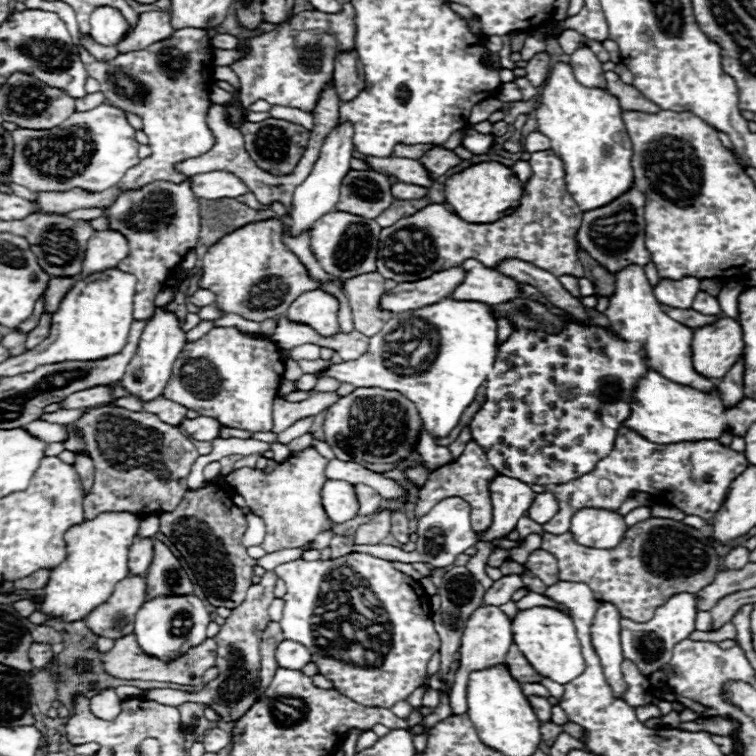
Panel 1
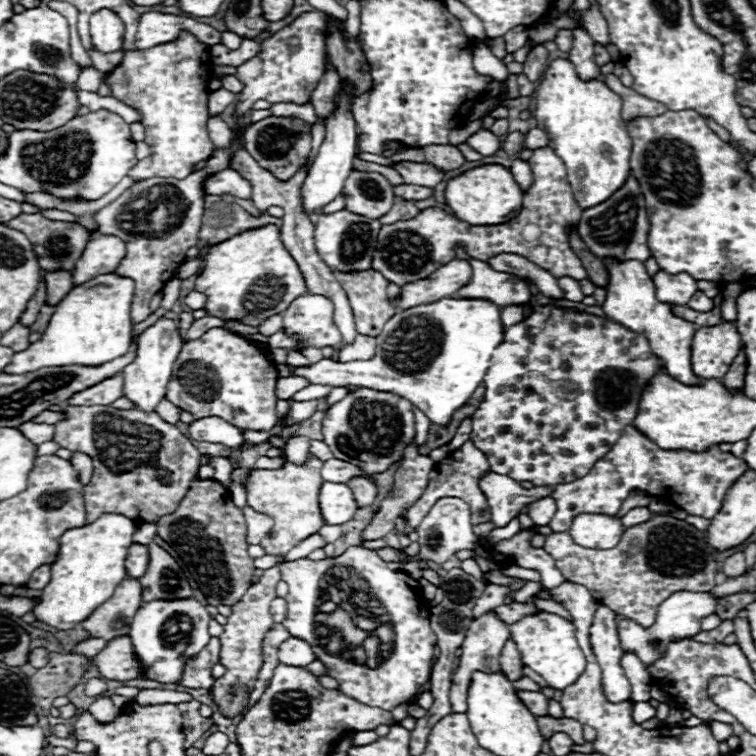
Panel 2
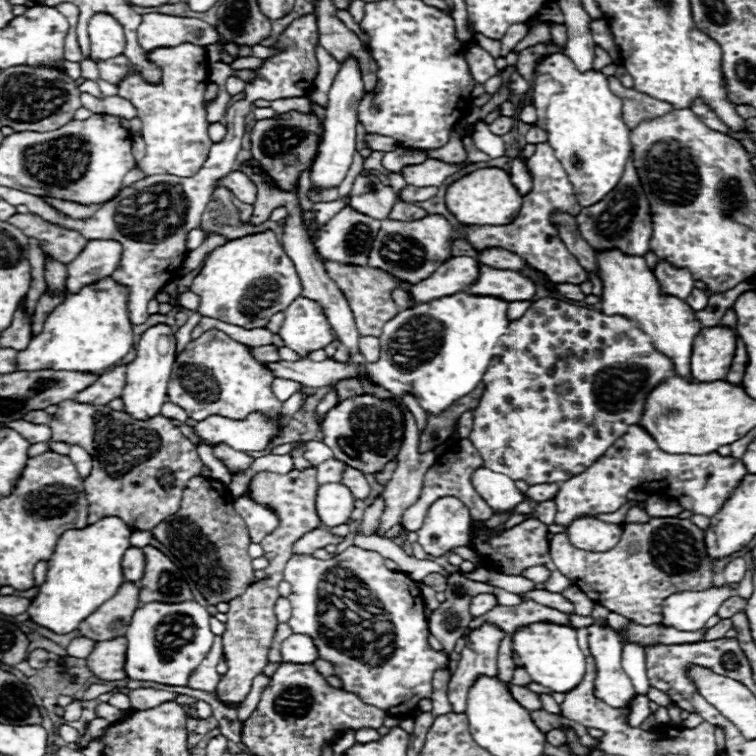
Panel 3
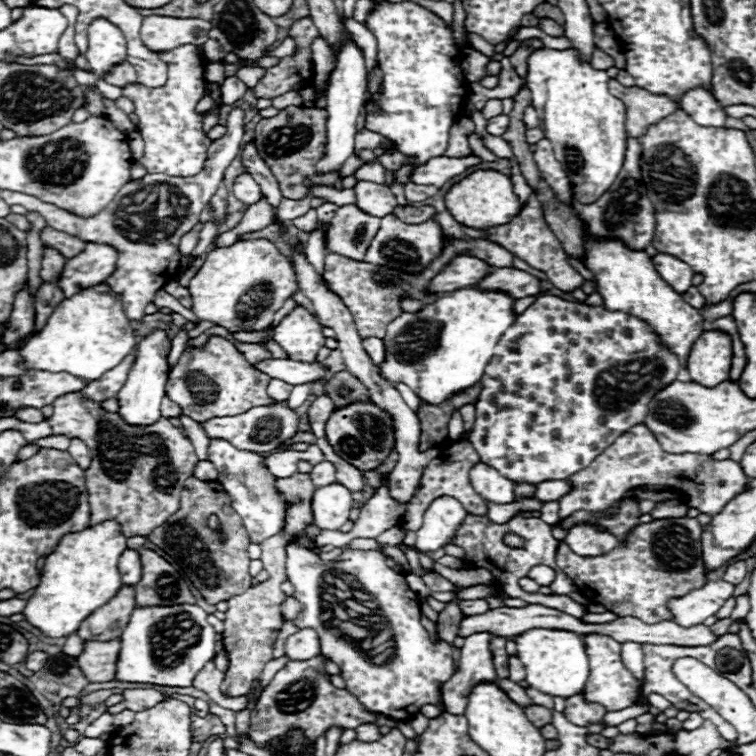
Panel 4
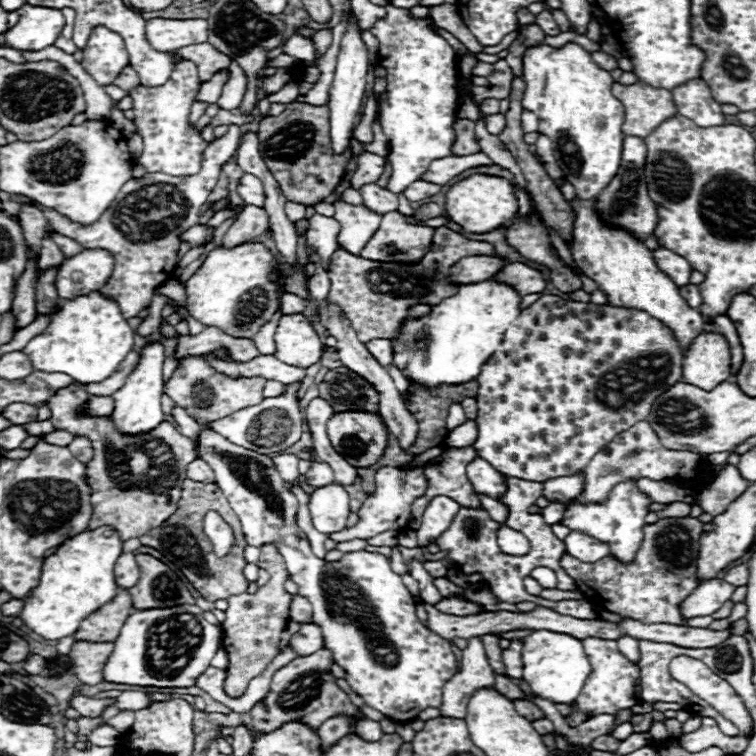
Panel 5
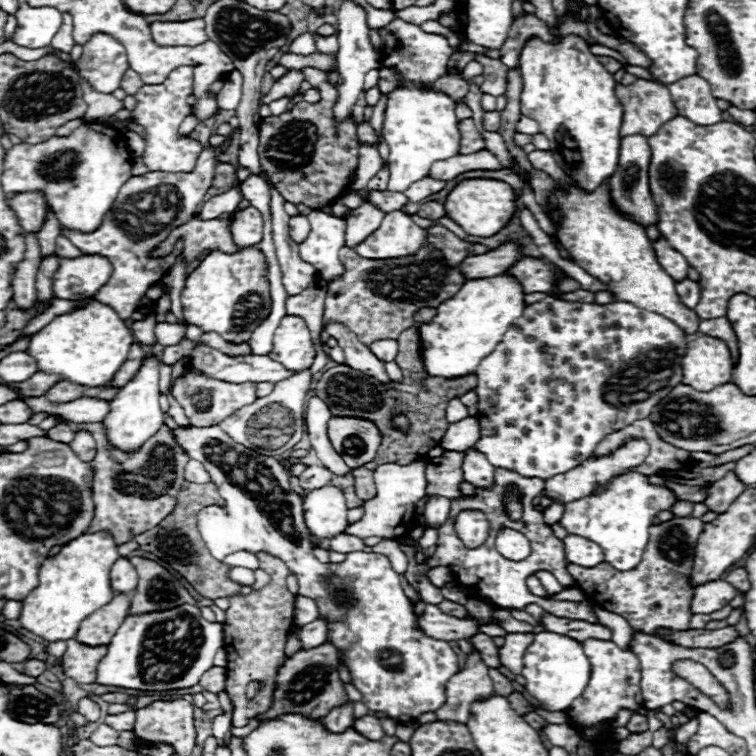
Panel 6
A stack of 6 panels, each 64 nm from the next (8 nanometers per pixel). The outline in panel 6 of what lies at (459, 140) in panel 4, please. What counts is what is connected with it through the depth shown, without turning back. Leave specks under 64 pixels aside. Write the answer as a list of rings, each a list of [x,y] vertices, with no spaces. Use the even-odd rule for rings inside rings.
[[[472,118],[460,120],[460,154],[470,154],[470,152],[478,152],[484,148],[484,138],[482,134],[476,130],[476,124]]]

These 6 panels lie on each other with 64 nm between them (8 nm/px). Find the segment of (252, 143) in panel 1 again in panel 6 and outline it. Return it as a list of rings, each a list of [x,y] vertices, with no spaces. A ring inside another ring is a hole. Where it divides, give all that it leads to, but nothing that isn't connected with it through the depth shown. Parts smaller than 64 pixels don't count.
[[[304,68],[306,80],[318,88],[320,102],[298,102],[290,112],[280,116],[262,118],[258,124],[258,156],[260,166],[268,180],[274,182],[276,190],[288,202],[302,202],[312,210],[332,206],[348,188],[358,168],[358,124],[354,118],[346,118],[336,124],[334,104],[338,100],[338,90],[326,82],[326,74],[318,68]]]

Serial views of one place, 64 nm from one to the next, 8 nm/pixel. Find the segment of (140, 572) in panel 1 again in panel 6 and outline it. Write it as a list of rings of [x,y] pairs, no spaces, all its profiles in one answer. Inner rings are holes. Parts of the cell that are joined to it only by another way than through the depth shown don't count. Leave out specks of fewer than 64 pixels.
[[[120,558],[110,572],[110,588],[116,594],[128,594],[138,584],[138,574],[134,572],[134,566],[128,558]]]

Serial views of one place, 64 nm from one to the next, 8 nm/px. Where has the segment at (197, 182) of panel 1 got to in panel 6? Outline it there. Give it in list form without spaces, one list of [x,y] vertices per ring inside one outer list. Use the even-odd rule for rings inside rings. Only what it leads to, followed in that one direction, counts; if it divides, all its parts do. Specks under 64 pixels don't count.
[[[250,176],[248,180],[242,182],[242,192],[244,198],[260,210],[262,218],[264,218],[264,236],[272,238],[272,218],[270,218],[270,184],[266,184],[266,180],[262,180],[260,176]]]

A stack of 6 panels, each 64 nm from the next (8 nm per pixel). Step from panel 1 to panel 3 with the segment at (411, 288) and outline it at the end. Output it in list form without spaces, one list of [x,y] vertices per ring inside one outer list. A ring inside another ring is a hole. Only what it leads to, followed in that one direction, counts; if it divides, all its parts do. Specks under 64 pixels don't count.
[[[458,256],[444,262],[430,278],[418,282],[410,292],[416,302],[430,302],[448,294],[466,290],[480,274],[480,264],[476,258]]]

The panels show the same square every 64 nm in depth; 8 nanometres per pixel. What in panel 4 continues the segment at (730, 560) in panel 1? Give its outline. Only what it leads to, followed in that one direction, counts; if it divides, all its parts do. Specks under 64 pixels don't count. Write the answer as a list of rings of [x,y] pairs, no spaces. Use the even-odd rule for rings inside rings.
[[[734,562],[734,564],[730,564],[728,568],[726,568],[726,572],[724,572],[724,580],[726,582],[730,582],[730,584],[740,584],[744,578],[748,576],[748,570],[746,570],[746,562]]]

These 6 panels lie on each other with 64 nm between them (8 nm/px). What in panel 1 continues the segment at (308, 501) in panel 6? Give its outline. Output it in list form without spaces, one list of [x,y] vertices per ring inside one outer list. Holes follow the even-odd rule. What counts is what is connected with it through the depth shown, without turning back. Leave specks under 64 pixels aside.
[[[326,480],[320,496],[322,496],[324,512],[334,524],[352,520],[358,514],[358,498],[350,482]]]

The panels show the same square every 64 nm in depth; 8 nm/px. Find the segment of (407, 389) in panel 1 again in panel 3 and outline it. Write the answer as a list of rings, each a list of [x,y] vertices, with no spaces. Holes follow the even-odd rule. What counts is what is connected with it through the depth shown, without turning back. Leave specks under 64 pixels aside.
[[[468,292],[442,296],[428,304],[418,304],[412,310],[402,310],[384,326],[384,332],[380,336],[380,360],[368,364],[366,374],[398,396],[402,396],[404,392],[412,392],[424,410],[442,412],[480,384],[490,364],[492,350],[510,324],[510,320],[506,318],[506,310],[508,302],[502,298],[474,296]],[[308,358],[298,360],[298,362],[270,362],[266,368],[272,372],[274,378],[284,378],[284,380],[294,380],[302,386],[318,388],[318,386],[332,386],[340,378],[356,378],[356,366],[352,364],[338,364],[334,360],[324,360],[324,362],[312,362]]]

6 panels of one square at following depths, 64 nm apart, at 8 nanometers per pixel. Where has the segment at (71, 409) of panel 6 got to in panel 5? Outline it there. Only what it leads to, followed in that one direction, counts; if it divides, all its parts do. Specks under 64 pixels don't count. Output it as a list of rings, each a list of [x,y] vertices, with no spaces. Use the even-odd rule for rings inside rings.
[[[90,396],[86,400],[86,404],[82,406],[82,416],[110,416],[114,410],[114,404],[112,404],[112,398],[102,398],[102,396]]]

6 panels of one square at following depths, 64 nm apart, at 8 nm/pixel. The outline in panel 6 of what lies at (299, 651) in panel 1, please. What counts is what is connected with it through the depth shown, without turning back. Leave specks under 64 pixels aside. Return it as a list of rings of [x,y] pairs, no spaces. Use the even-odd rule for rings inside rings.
[[[316,618],[314,622],[306,624],[304,630],[300,632],[300,642],[302,642],[302,648],[314,648],[316,644],[322,644],[326,642],[328,638],[328,622],[324,618]]]

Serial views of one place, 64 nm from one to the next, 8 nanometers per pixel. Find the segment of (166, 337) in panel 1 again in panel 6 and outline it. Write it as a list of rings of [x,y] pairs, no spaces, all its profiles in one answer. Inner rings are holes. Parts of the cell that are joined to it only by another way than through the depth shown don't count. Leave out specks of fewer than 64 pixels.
[[[154,356],[146,358],[142,364],[142,372],[138,372],[138,376],[134,376],[134,380],[130,380],[130,384],[126,384],[118,392],[116,400],[112,400],[112,404],[110,404],[110,412],[102,420],[108,442],[126,454],[132,454],[138,448],[142,448],[144,442],[150,436],[154,436],[164,424],[164,412],[160,410],[160,402],[158,402],[158,398],[160,398],[158,368],[160,368],[158,358],[154,358]]]

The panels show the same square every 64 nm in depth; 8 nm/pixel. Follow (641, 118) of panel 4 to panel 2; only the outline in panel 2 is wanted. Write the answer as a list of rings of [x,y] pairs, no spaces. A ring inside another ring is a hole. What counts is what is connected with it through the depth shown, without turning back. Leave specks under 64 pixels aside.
[[[614,74],[606,76],[606,84],[614,94],[618,94],[622,98],[622,118],[624,118],[624,122],[630,122],[630,120],[640,118],[640,116],[660,116],[662,112],[668,110],[664,104],[650,100],[650,98],[634,92],[632,88],[626,88]]]

